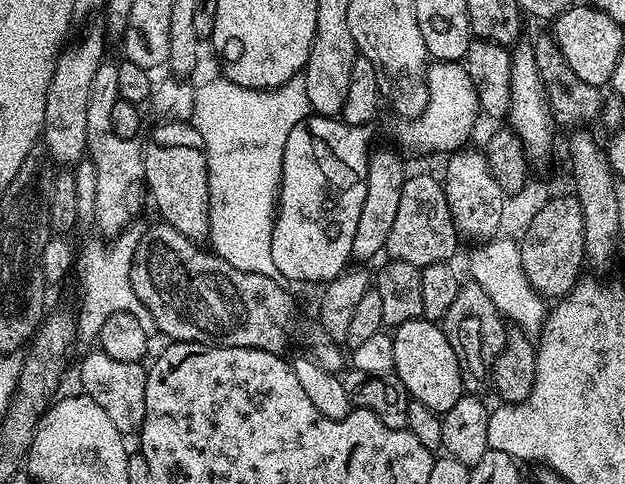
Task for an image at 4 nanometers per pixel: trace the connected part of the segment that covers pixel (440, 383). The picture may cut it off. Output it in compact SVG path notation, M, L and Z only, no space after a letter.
M422 318L405 321L405 325L394 328L393 361L394 374L405 385L408 396L421 401L421 405L429 405L429 409L440 413L453 409L453 405L457 405L457 401L465 393L465 372L439 323L431 323Z

